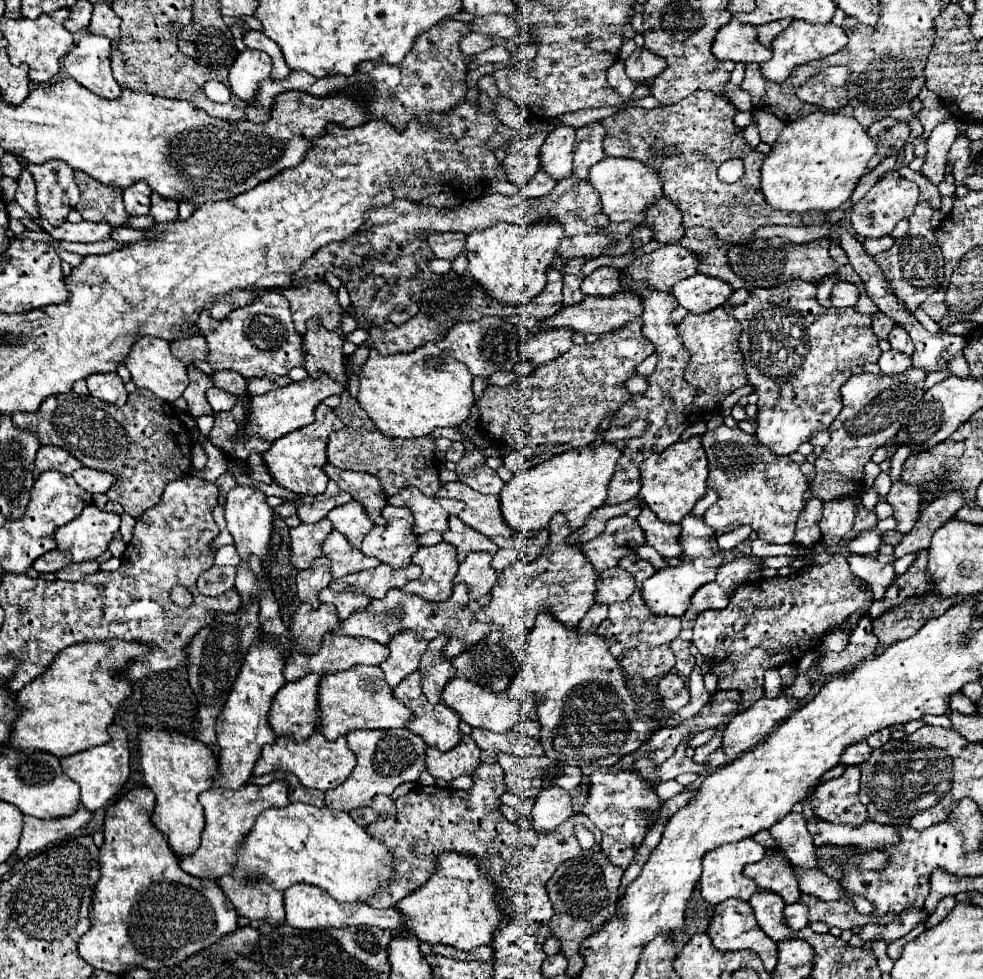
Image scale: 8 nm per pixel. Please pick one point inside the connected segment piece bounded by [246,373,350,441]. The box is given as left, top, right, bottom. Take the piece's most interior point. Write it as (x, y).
(272, 415)

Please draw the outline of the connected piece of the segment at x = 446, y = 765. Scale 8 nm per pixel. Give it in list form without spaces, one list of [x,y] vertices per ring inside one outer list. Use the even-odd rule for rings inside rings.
[[[462,735],[460,745],[442,753],[434,747],[426,749],[426,767],[432,777],[452,781],[460,775],[472,775],[480,765],[480,749],[470,735]]]

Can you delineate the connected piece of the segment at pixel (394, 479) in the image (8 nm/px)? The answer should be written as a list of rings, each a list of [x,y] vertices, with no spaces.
[[[348,389],[340,397],[342,403],[334,409],[334,413],[342,419],[344,429],[336,431],[334,437],[330,437],[328,441],[328,463],[346,471],[366,471],[376,475],[388,495],[394,495],[408,485],[418,487],[424,495],[436,495],[440,489],[440,481],[434,459],[434,439],[430,435],[422,439],[386,437],[384,433],[378,433],[378,427],[366,417],[366,411],[350,397]]]

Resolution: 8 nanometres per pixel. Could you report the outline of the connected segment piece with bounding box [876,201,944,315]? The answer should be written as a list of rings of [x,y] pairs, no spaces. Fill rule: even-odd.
[[[922,201],[916,207],[914,215],[908,219],[910,221],[908,235],[904,239],[898,239],[894,247],[888,249],[886,253],[876,255],[878,267],[886,275],[886,281],[892,293],[906,305],[906,311],[910,315],[914,315],[914,309],[918,309],[920,303],[926,301],[926,297],[930,297],[944,281],[944,259],[942,259],[940,247],[936,245],[930,217],[932,217],[932,207]]]

